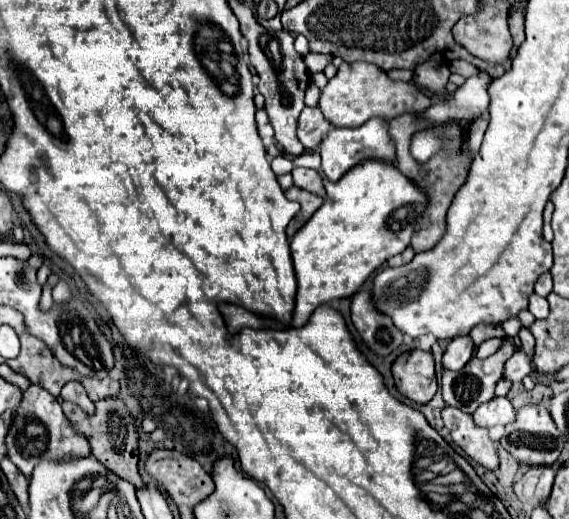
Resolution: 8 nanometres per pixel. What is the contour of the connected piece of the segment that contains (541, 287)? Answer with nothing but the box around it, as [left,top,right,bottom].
[535,272,553,296]

